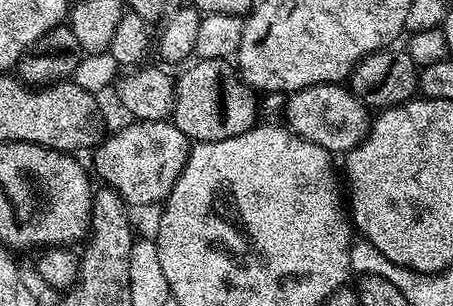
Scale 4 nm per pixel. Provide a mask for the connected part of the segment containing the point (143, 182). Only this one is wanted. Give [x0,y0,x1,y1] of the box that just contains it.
[95,119,190,208]

